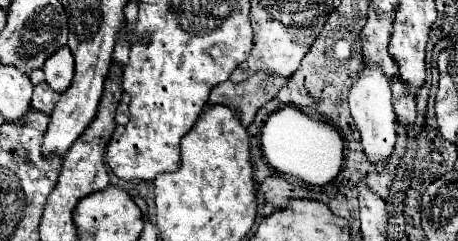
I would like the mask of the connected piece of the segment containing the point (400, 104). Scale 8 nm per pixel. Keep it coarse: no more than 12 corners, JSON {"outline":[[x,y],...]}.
{"outline":[[401,78],[393,84],[393,110],[401,122],[415,122],[415,96]]}

